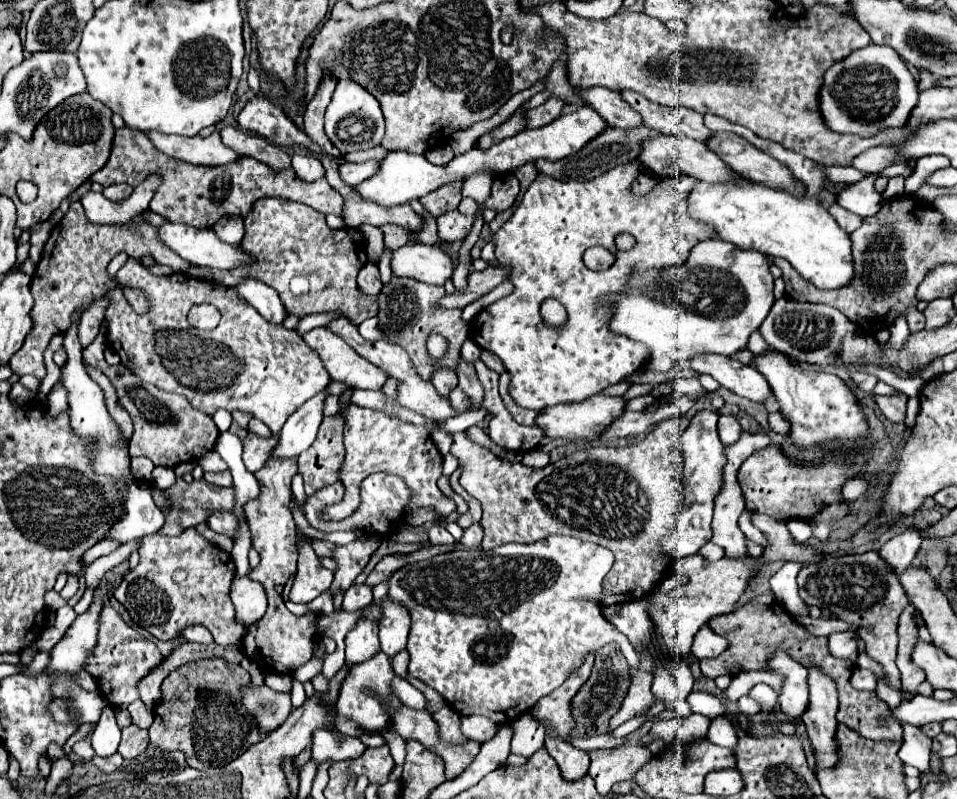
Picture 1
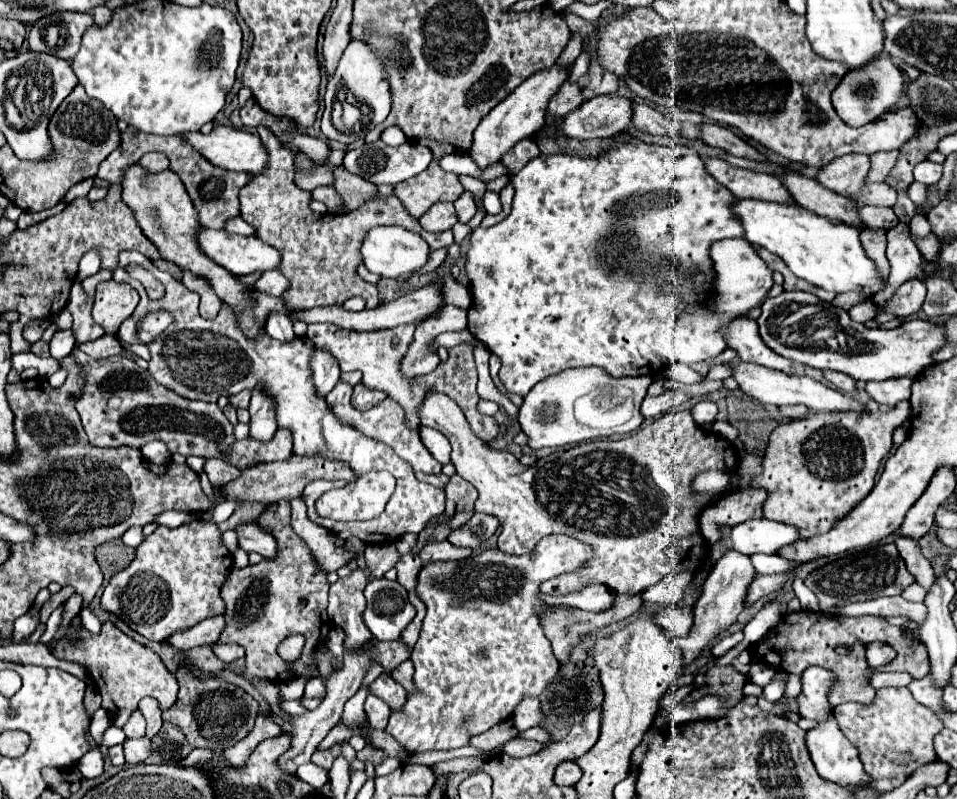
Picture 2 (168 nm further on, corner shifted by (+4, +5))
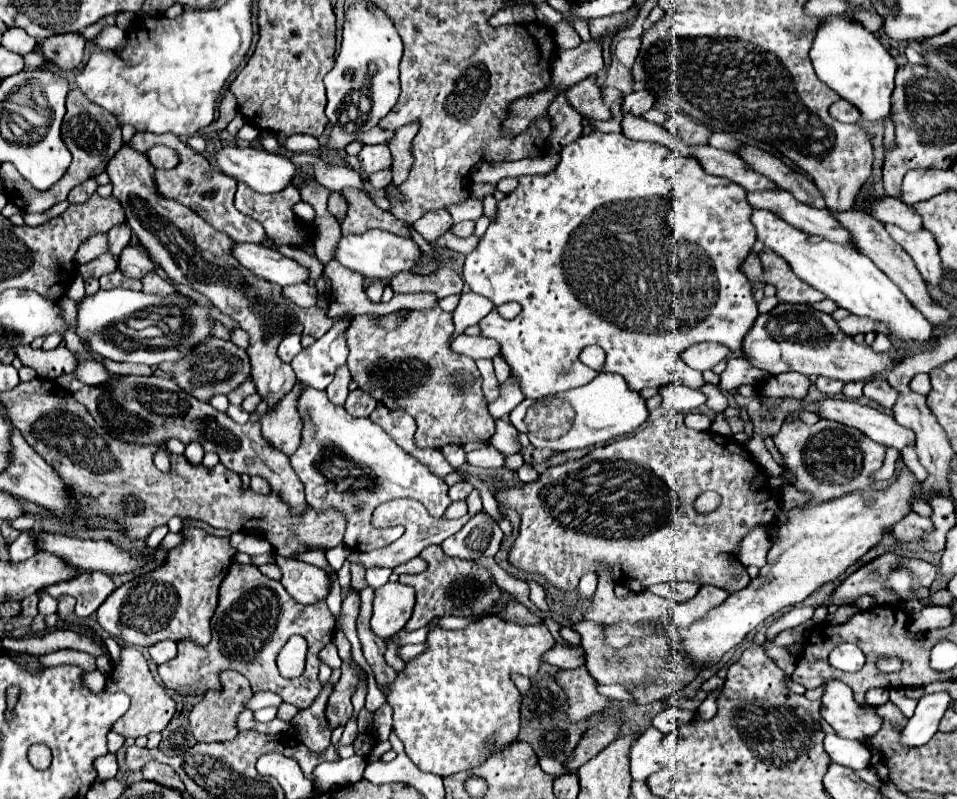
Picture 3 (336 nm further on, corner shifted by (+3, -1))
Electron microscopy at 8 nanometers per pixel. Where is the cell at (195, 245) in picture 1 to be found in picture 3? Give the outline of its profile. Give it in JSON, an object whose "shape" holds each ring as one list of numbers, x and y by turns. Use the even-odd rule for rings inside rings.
{"shape":[[235,244,233,256,239,260,241,266,251,270,255,276,275,282,279,286,291,286,309,280,309,270,305,266,265,246]]}

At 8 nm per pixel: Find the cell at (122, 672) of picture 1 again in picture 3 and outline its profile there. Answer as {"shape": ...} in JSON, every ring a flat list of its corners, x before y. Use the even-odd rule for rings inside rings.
{"shape":[[123,648,121,650,121,664,113,668,111,674,107,674,107,692,125,692,131,698,129,710,113,724,113,730,125,738,137,738,137,736,149,736,151,732,163,732,163,728,169,724,171,716,175,714,175,702,171,696,167,696,165,688,157,684,151,676,151,670,147,666,147,660,143,654,135,648]]}

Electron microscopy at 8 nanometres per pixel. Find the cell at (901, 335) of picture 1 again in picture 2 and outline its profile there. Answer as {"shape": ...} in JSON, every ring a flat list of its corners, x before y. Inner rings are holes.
{"shape":[[915,214,909,222,909,229,910,232,918,238,924,238,931,232,931,227,926,216,921,214]]}

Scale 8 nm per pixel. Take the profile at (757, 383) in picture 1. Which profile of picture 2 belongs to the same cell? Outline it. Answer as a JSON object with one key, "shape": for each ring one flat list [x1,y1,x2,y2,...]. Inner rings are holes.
{"shape":[[738,358,730,360,730,362,722,362,724,366,732,368,732,378,738,382,740,390,744,394,748,394,752,400,760,402,760,404,774,404,774,406,784,406,784,404,804,404,808,408,812,408,814,412,848,412,848,410,864,410,864,404,840,394,838,390,828,388,826,384,812,380,810,376,788,376,784,372,778,370,770,370,758,364,748,364,742,362]]}

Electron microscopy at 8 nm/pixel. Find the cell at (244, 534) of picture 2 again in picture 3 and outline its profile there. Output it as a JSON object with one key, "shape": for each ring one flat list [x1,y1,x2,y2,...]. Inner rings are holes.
{"shape":[[277,556,277,566,283,572,281,584,285,590,301,604,315,604,319,600,325,600,329,596,329,576,311,564,305,564,301,560,289,560]]}

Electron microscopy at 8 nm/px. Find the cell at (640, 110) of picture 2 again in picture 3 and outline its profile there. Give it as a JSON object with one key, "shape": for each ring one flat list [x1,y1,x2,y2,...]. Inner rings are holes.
{"shape":[[691,146,691,150,695,152,699,164,715,176,723,176,733,180,735,184,743,186,747,192,759,192,759,190,775,190,777,186,767,180,763,174,755,172,753,168,749,168,745,164,743,158,739,158,739,154,733,152,725,152,725,150,717,150,711,146]]}

